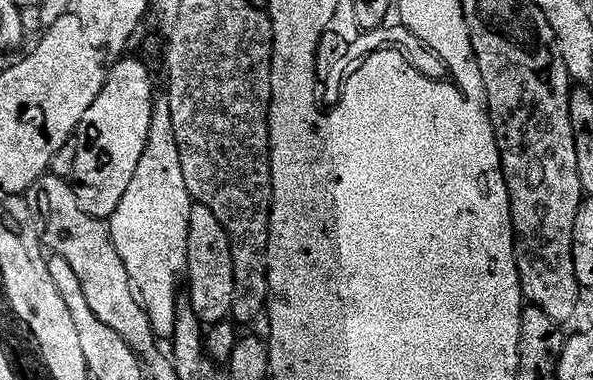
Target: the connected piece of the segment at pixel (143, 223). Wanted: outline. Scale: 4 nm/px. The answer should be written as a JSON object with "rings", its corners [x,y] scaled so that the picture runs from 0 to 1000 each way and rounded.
{"rings":[[[258,308],[250,376],[239,421],[233,421],[233,453],[226,453],[206,537],[199,537],[179,592],[199,674],[206,674],[206,695],[212,695],[223,761],[253,842],[253,863],[265,892],[288,895],[297,797],[307,774],[307,734],[317,716],[317,613],[327,524],[314,495],[314,463],[307,463],[293,326],[288,308],[275,308]]]}

